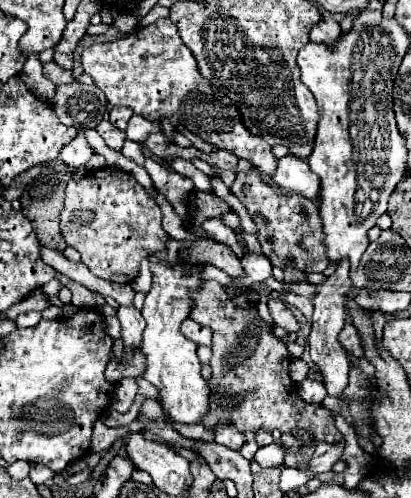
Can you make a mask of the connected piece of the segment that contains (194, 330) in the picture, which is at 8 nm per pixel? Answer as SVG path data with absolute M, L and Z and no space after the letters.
M187 318L183 324L181 324L181 332L185 338L193 340L195 344L205 344L209 346L211 344L211 330L207 326L201 326L197 322L193 322L191 318Z

